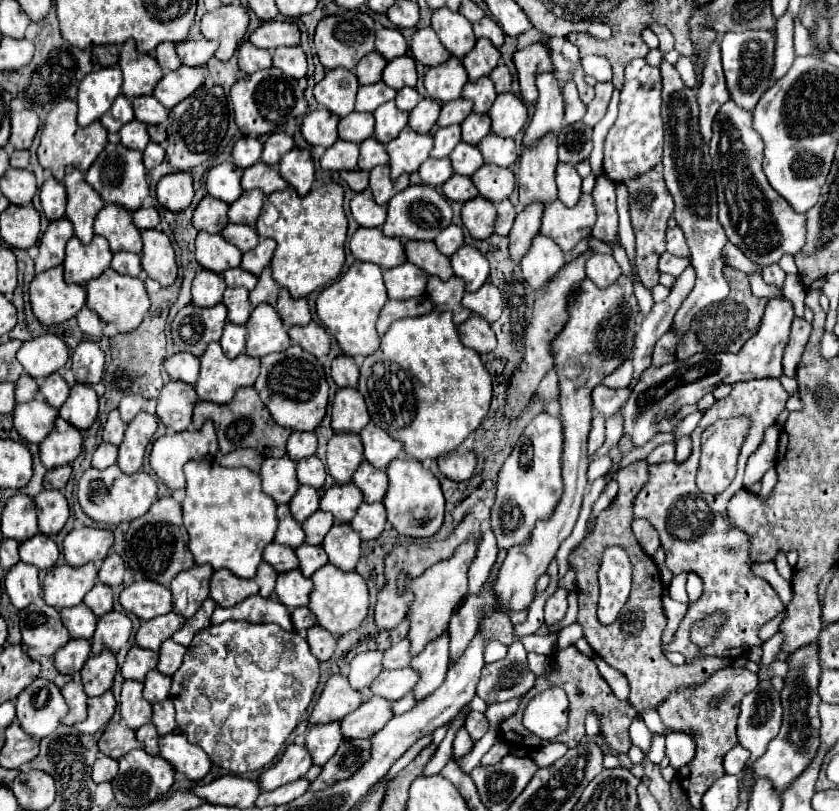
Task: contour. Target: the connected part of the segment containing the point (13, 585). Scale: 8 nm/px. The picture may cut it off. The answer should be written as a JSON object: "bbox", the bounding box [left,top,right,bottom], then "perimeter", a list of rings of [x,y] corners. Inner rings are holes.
{"bbox":[6,563,40,609],"perimeter":[[[16,563],[6,575],[6,593],[16,609],[24,609],[40,595],[38,569],[28,563]]]}

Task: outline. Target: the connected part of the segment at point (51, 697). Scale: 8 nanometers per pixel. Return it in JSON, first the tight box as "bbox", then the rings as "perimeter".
{"bbox":[16,679,68,739],"perimeter":[[[36,679],[16,697],[20,727],[36,739],[54,733],[66,713],[68,705],[60,695],[60,689],[46,679]]]}

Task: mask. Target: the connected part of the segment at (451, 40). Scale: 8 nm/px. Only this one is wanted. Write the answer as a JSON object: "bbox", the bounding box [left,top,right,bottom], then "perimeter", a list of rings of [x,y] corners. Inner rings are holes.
{"bbox":[432,7,476,57],"perimeter":[[[440,7],[434,11],[432,29],[438,33],[442,45],[454,57],[466,55],[476,43],[476,37],[472,33],[472,23],[460,13],[450,11],[448,7]]]}

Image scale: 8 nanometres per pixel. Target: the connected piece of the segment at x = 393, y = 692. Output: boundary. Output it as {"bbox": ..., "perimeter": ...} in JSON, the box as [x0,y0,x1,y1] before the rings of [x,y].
{"bbox":[372,667,420,701],"perimeter":[[[410,667],[394,669],[394,671],[386,669],[372,683],[372,691],[374,691],[374,695],[396,701],[396,699],[402,699],[408,691],[412,691],[418,681],[420,681],[420,677],[418,677],[416,669],[410,669]]]}

